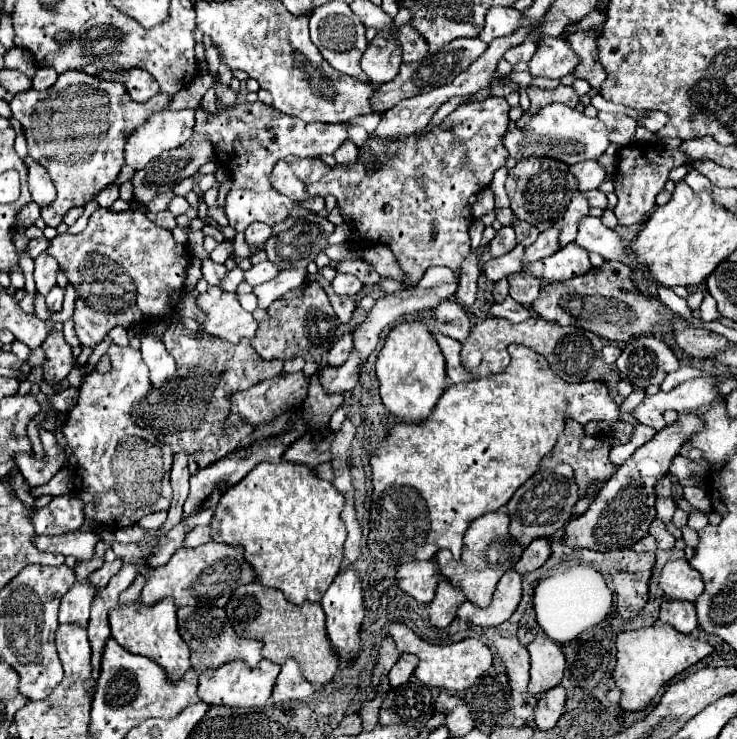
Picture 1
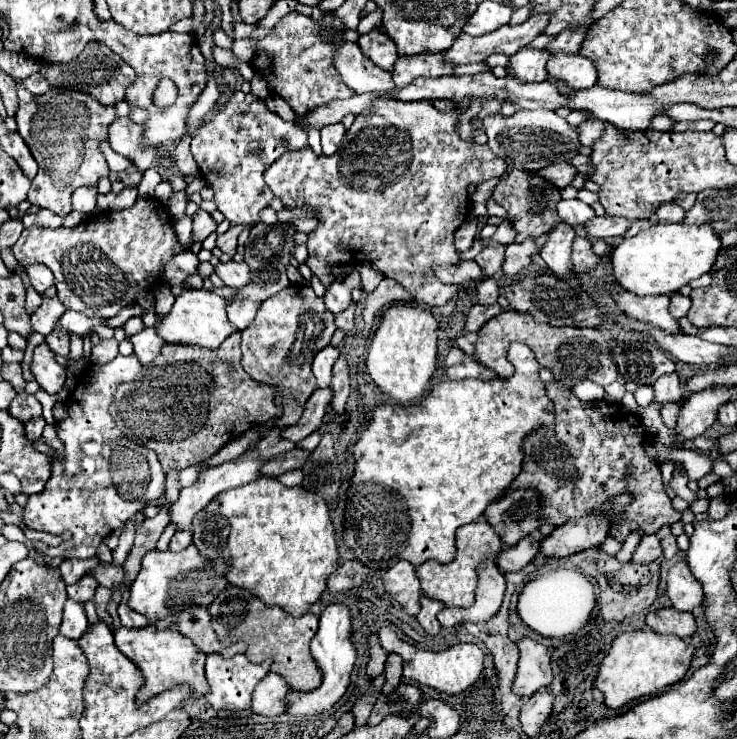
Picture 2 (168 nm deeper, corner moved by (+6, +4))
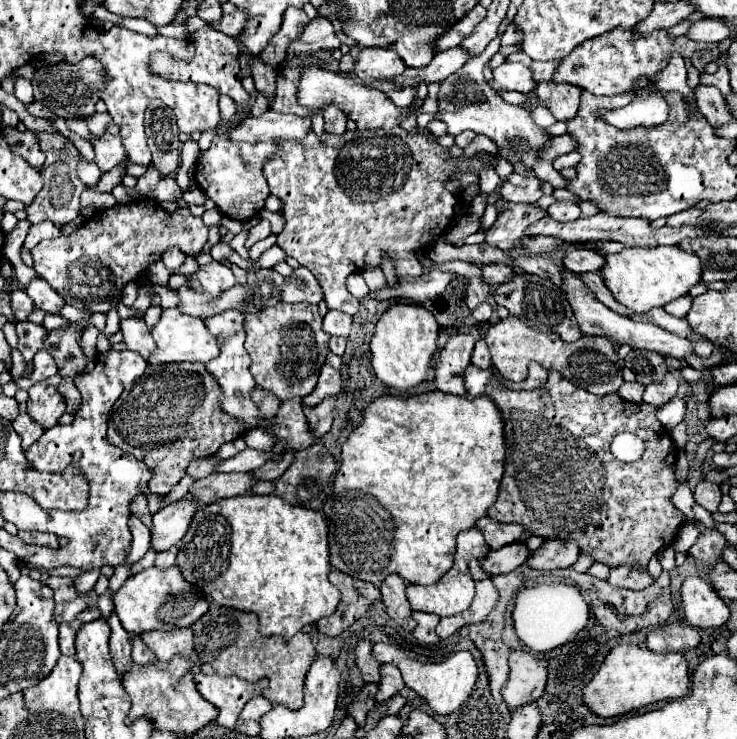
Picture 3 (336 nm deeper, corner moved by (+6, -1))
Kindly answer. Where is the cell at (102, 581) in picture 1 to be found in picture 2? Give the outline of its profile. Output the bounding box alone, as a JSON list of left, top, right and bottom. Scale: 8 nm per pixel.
[67,574,99,602]

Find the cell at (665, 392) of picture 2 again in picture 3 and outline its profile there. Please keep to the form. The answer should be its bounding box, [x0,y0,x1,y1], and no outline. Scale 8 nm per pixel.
[657,397,685,429]

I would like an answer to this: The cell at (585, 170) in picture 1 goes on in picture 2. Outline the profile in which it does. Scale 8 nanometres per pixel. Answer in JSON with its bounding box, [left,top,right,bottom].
[537,162,577,188]

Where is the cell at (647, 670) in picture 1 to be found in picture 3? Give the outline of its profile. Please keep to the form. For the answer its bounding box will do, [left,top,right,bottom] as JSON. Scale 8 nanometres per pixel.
[583,645,687,717]

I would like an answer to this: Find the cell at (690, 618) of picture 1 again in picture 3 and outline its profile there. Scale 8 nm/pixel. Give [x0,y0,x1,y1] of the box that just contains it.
[647,623,701,653]

